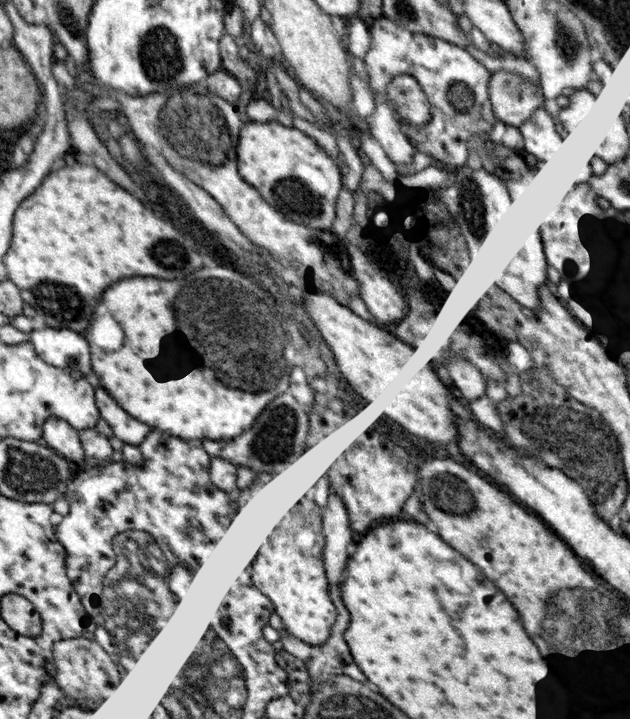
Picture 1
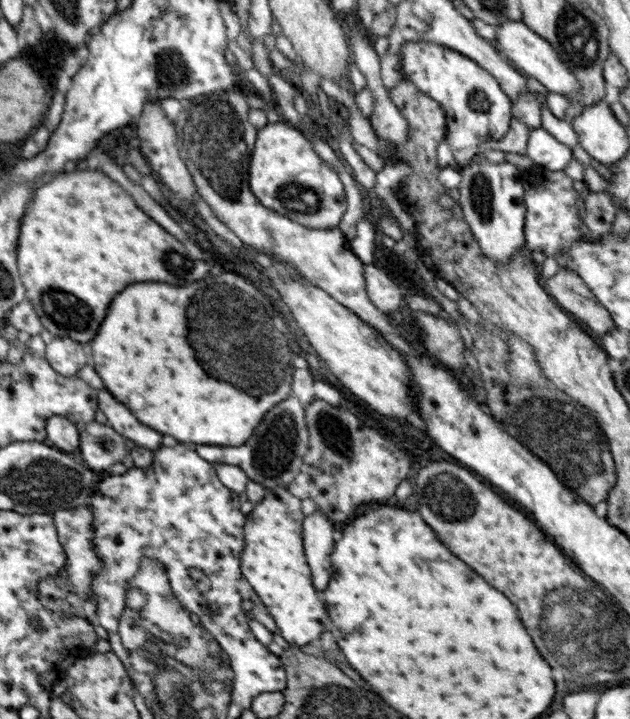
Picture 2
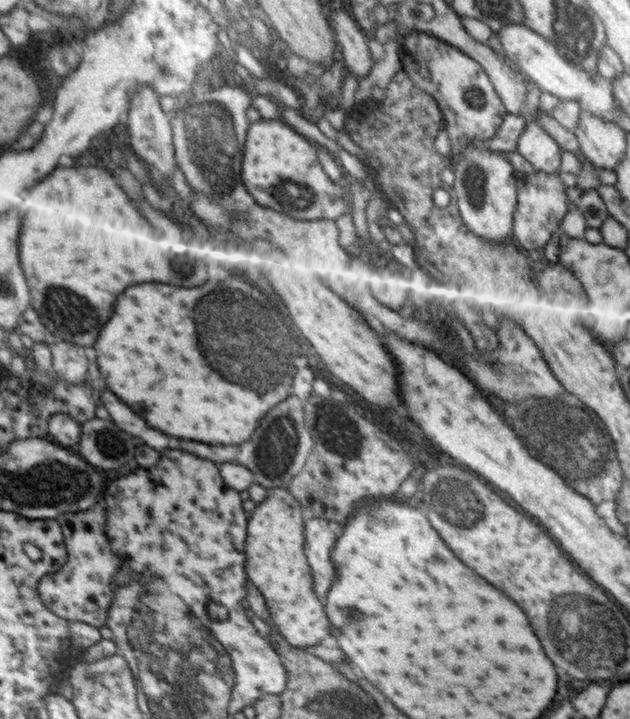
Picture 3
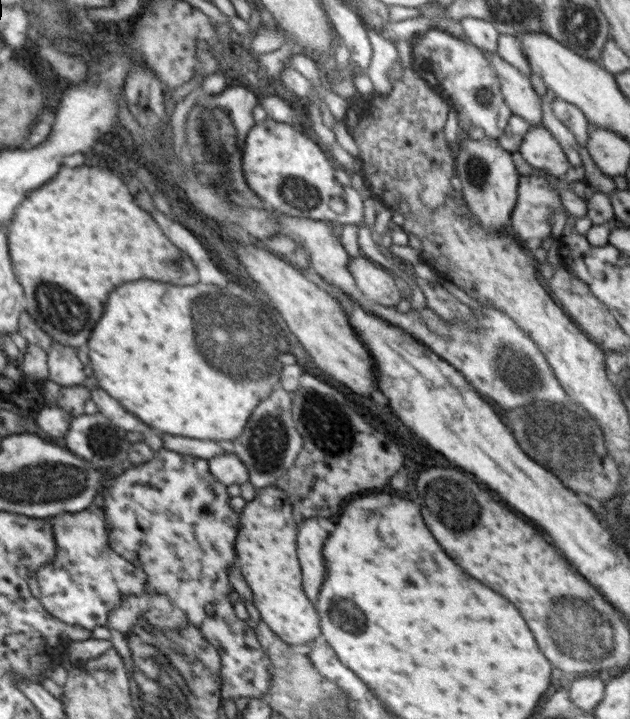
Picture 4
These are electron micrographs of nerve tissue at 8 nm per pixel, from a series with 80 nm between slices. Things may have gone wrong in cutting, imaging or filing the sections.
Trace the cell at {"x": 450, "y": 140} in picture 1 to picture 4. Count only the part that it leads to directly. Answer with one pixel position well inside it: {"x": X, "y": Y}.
{"x": 459, "y": 70}

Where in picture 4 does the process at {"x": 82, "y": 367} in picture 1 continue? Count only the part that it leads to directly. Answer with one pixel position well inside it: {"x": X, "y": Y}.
{"x": 64, "y": 368}

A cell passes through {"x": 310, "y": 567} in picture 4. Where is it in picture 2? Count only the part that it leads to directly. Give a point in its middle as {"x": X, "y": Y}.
{"x": 318, "y": 540}

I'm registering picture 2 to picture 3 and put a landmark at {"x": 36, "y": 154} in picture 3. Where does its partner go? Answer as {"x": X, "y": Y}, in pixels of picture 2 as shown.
{"x": 42, "y": 155}

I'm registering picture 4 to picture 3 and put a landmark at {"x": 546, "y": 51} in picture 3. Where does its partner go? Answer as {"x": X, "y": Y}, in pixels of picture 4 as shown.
{"x": 552, "y": 52}

